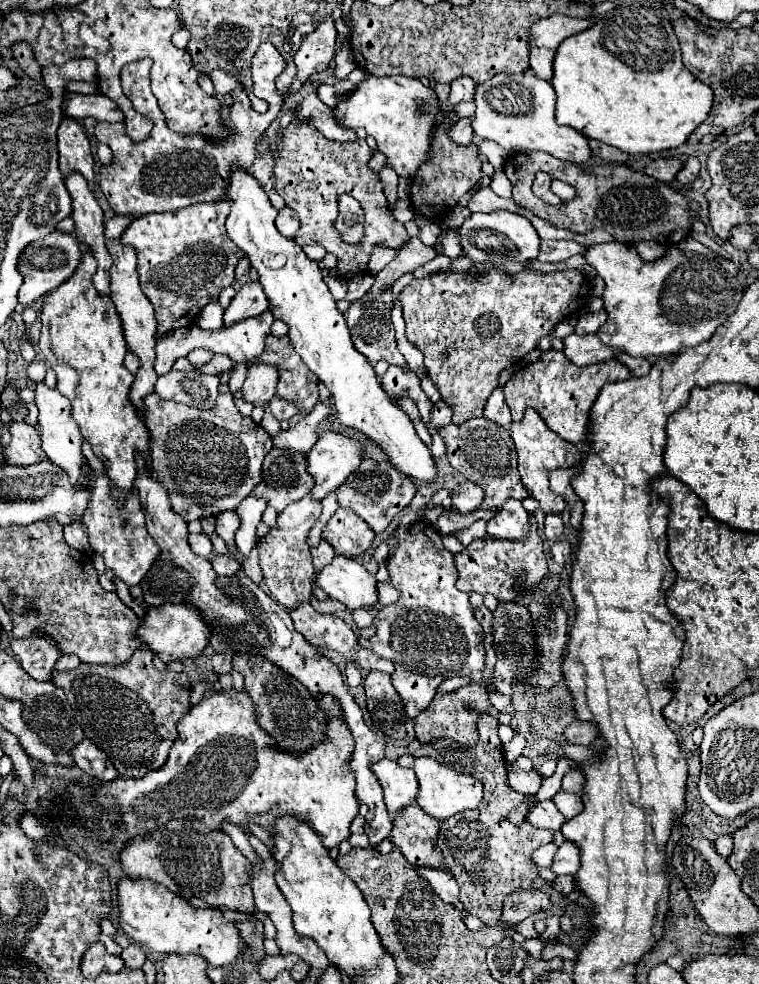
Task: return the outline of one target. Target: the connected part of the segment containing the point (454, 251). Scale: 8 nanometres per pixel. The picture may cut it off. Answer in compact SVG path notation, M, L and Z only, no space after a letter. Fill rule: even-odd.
M451 231L451 233L445 235L443 255L447 255L449 259L457 259L461 255L461 247L459 247L459 241L457 241L457 231Z

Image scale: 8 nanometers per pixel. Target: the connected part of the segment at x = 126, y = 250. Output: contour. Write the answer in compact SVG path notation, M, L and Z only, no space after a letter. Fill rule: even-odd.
M119 241L107 243L107 249L113 257L113 267L111 267L111 299L117 307L117 313L123 321L123 333L125 333L125 341L127 347L141 359L141 367L135 375L133 387L129 391L129 399L135 405L135 409L139 411L139 415L143 415L143 399L153 393L155 381L157 381L157 371L155 371L155 343L157 343L157 323L155 323L155 311L151 307L151 301L147 301L147 297L143 295L141 287L139 287L139 275L137 275L137 257L133 247L125 247Z

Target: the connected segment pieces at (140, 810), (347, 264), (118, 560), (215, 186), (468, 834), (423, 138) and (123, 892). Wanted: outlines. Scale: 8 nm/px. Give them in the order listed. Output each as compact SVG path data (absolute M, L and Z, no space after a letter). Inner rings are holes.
M219 691L211 697L205 697L199 705L191 707L191 711L177 723L179 737L171 747L171 755L167 763L159 771L149 771L143 779L117 777L107 783L83 785L81 781L69 783L63 797L65 801L77 809L79 825L85 827L95 841L113 841L119 829L125 829L129 837L147 835L159 829L161 823L169 823L171 819L191 819L197 817L207 827L221 831L223 821L233 825L257 823L267 831L275 829L275 819L283 815L291 815L307 823L313 831L317 831L325 839L325 849L339 847L341 841L351 837L351 821L359 813L359 801L355 797L355 777L349 767L349 757L353 751L353 739L343 725L343 717L339 715L339 703L329 695L323 695L319 707L327 713L327 739L319 743L313 751L291 755L279 751L269 735L261 731L255 721L255 707L247 693L237 691Z
M289 123L287 129L277 137L281 159L275 163L275 189L285 203L295 209L301 229L295 235L299 245L321 245L327 253L337 257L337 271L343 279L367 271L367 261L375 245L399 249L409 233L403 223L395 219L391 207L383 195L383 185L377 173L367 169L367 161L373 155L365 139L355 143L339 143L323 137L315 127L307 123ZM347 193L355 197L365 211L365 237L357 245L343 245L341 237L333 229L339 215L339 197Z
M101 475L93 483L93 497L81 521L87 527L93 553L105 559L105 567L111 569L115 577L125 581L129 587L139 585L147 575L151 563L155 563L155 559L159 557L159 545L155 543L155 539L151 539L145 527L139 493L131 489L123 501L117 501L113 495L113 483L107 479L107 475Z
M139 59L127 63L121 69L121 85L125 97L137 105L137 113L147 117L153 123L153 131L143 143L133 143L131 137L125 133L123 123L97 123L95 137L101 143L107 143L113 151L113 159L109 165L101 165L99 169L99 187L107 197L111 209L117 215L147 215L147 213L163 213L163 211L179 211L189 205L207 203L207 201L221 201L227 197L229 179L235 167L247 171L255 157L257 147L263 139L265 129L277 119L283 101L275 93L275 101L267 113L255 113L251 109L249 97L243 89L237 89L233 97L233 105L229 107L229 125L231 133L227 139L219 143L211 143L207 137L183 135L173 133L167 127L165 115L157 105L157 99L151 93L151 59Z
M481 715L477 721L479 741L473 747L459 745L453 739L439 739L427 745L419 743L417 739L409 743L409 753L413 757L433 757L439 763L445 763L447 767L459 773L467 773L481 779L481 783L485 785L483 803L473 811L463 811L443 821L437 843L443 851L445 867L453 873L455 881L459 883L461 903L471 915L479 917L489 927L505 925L502 921L503 899L505 895L509 895L519 887L539 885L539 889L543 889L545 893L551 893L553 901L557 903L565 901L565 895L555 891L551 881L545 881L539 877L539 867L533 863L533 851L545 843L551 843L553 833L535 829L527 821L523 821L521 825L509 823L509 813L517 809L521 803L529 803L529 809L535 807L535 795L523 795L507 783L507 769L501 753L503 745L497 737L497 725L499 721L495 717Z
M367 75L365 79L347 95L337 95L337 107L333 115L339 125L347 129L363 127L367 135L375 137L379 151L387 157L387 167L395 169L399 177L413 177L415 171L425 161L425 155L431 147L431 131L439 119L439 107L435 105L435 95L419 79L405 75L393 77L375 77ZM425 101L425 111L419 113L417 103Z
M121 879L117 883L117 891L119 891L119 921L123 931L137 943L143 945L145 949L151 949L155 953L177 953L177 955L201 955L203 959L207 959L207 963L211 967L223 967L223 965L231 965L237 961L237 957L247 953L247 943L245 939L239 935L239 929L227 921L223 917L223 913L219 909L197 909L193 905L189 905L185 899L181 899L179 895L171 893L167 887L149 881L149 879Z

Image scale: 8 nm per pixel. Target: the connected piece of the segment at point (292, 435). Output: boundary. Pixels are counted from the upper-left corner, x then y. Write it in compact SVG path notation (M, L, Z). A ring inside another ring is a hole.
M317 403L315 409L305 415L295 427L287 429L287 431L279 431L273 437L273 445L275 447L283 447L283 449L291 449L297 453L309 453L311 447L315 445L317 437L317 425L331 413L329 403Z

